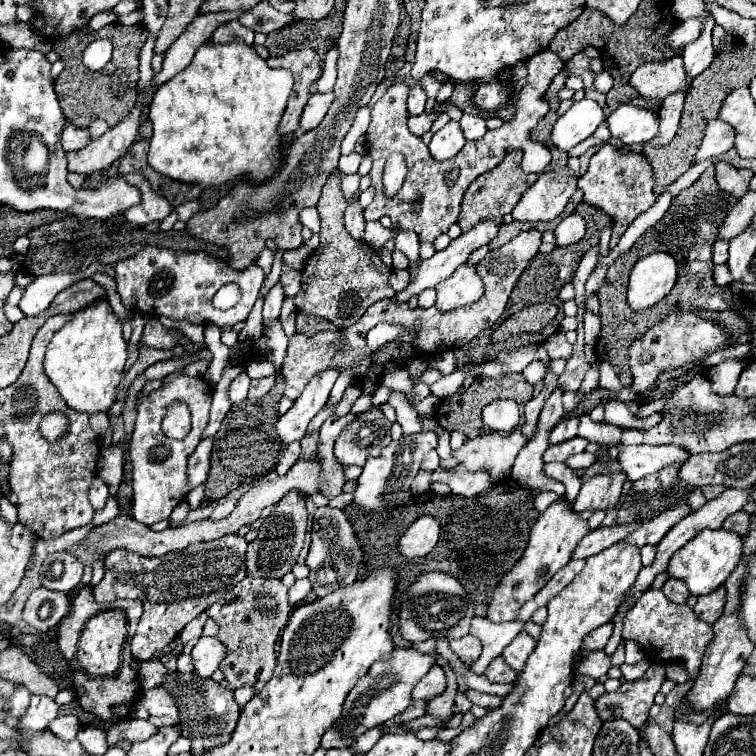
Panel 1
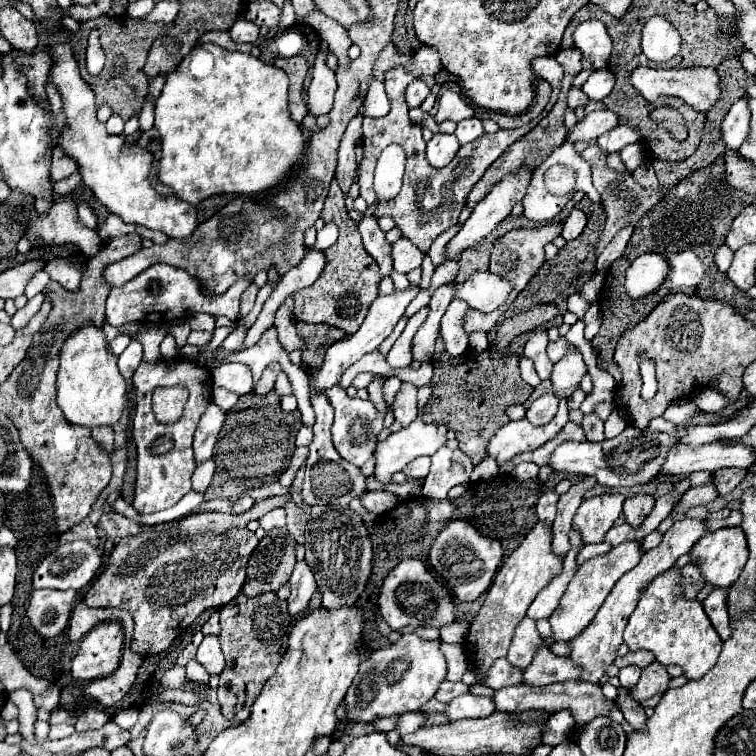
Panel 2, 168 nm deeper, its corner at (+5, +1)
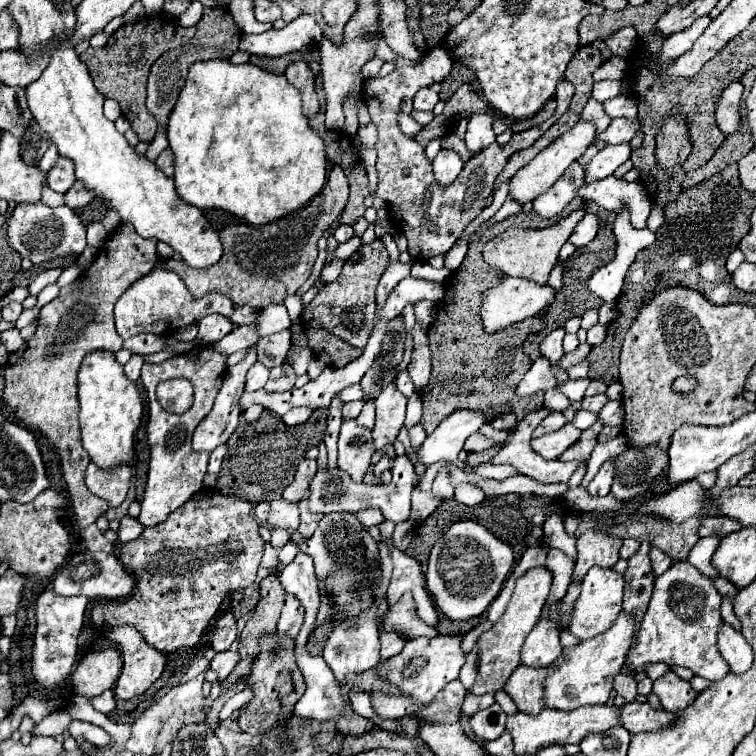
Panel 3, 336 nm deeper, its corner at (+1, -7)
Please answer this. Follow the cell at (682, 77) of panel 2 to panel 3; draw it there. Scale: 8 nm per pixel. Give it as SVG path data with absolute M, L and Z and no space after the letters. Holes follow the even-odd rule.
M735 82L723 92L723 96L717 104L717 124L719 124L721 132L727 136L737 132L741 126L741 114L739 114L741 94L743 94L743 84Z

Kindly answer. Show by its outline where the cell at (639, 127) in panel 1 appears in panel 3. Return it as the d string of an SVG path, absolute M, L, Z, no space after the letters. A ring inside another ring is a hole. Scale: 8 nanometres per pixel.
M617 144L617 146L605 146L601 152L597 152L591 162L585 166L585 182L597 182L607 176L611 176L623 162L627 162L631 156L629 144Z

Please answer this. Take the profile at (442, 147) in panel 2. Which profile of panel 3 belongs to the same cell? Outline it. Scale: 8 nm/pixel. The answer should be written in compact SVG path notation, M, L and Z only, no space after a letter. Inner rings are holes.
M441 150L433 160L433 174L439 184L453 184L459 172L463 170L463 160L453 150Z

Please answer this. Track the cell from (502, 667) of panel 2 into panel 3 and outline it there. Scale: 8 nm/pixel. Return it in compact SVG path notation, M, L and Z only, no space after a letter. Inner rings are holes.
M519 666L505 684L505 692L515 700L519 712L525 714L539 714L543 710L543 682L547 670L545 668L531 668Z

